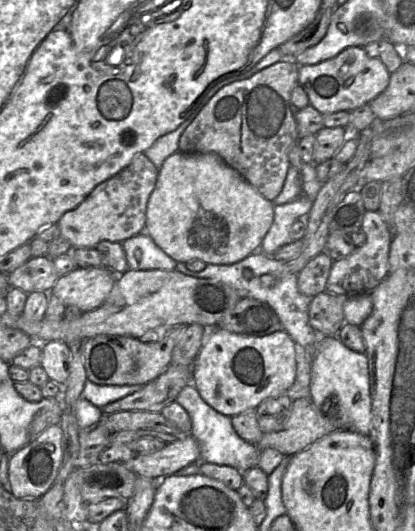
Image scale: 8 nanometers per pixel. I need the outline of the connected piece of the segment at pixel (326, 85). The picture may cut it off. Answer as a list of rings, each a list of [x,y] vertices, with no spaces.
[[[351,46],[331,59],[299,66],[298,83],[306,91],[310,105],[322,114],[352,111],[370,103],[389,84],[390,72],[377,58],[370,57],[363,47]]]

